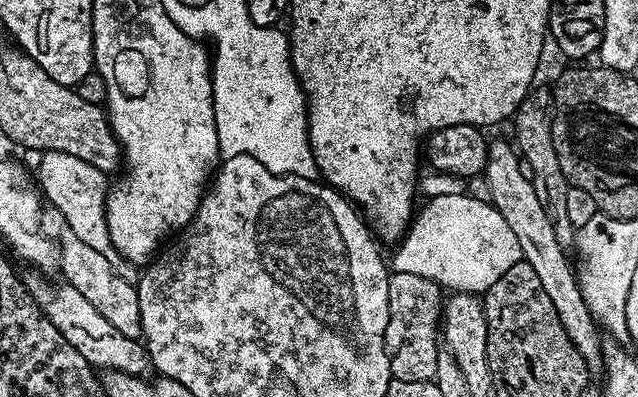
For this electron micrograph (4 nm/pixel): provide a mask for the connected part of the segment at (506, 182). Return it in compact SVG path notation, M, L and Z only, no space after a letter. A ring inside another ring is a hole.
M489 142L487 164L484 177L489 190L488 201L507 220L507 228L515 232L515 240L519 240L522 259L535 268L535 276L539 276L539 284L543 284L543 292L551 296L551 304L555 304L555 312L559 312L559 320L571 340L571 344L585 361L585 369L590 372L600 371L603 366L601 348L603 345L599 335L599 327L593 320L593 314L583 300L583 292L579 285L578 275L565 259L566 247L559 244L555 236L553 222L547 216L543 204L539 204L539 196L535 196L533 180L526 180L519 173L518 151L505 142Z

